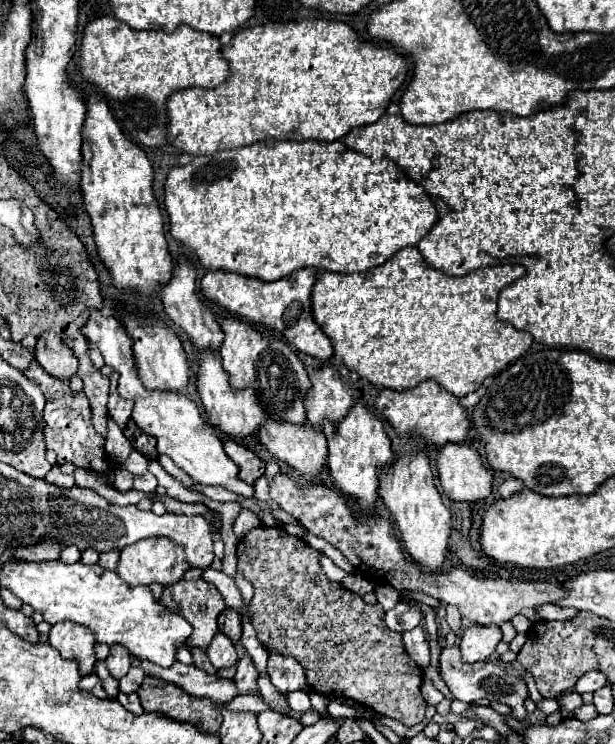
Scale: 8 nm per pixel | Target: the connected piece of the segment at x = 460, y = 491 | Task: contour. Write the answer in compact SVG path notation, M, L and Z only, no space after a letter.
M446 444L438 454L442 490L456 502L478 502L492 492L492 472L484 468L478 450L466 444Z

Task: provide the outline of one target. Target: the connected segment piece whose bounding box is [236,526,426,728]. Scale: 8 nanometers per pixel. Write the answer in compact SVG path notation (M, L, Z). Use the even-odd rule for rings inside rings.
M254 528L236 548L238 570L254 586L254 598L250 600L252 626L258 632L258 640L274 652L294 656L306 670L308 686L324 696L348 698L366 708L372 708L380 716L400 720L404 726L416 726L424 720L426 702L420 694L424 670L406 654L402 646L402 634L390 632L384 624L384 608L380 604L366 604L362 596L346 590L342 584L326 578L320 566L320 552L310 548L306 540L286 534L282 528Z

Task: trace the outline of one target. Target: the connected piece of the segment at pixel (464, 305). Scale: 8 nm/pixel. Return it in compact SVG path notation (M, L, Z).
M404 248L394 254L386 264L360 272L338 274L322 272L312 292L312 312L316 324L326 332L334 344L334 354L342 356L350 370L356 370L372 384L406 390L424 380L438 380L454 396L466 396L480 388L484 378L504 370L510 362L518 360L532 344L532 334L498 320L498 294L504 286L516 282L526 274L522 264L498 264L478 268L466 276L450 276L428 266L420 250Z

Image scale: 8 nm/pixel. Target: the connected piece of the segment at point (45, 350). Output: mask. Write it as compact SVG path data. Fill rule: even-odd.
M50 330L40 334L36 342L36 360L48 374L60 380L70 380L78 368L72 350L62 342L62 338L58 338L58 334Z

